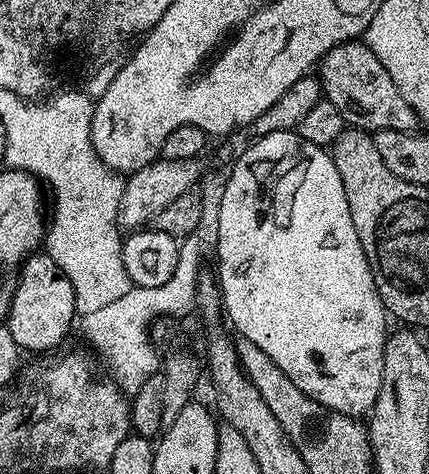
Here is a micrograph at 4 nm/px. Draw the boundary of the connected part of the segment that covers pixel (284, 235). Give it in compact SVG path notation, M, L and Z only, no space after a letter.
M295 130L261 135L251 141L253 143L241 155L239 152L235 156L231 164L232 171L227 172L226 193L222 193L222 205L218 213L214 259L216 255L217 261L220 262L218 282L223 314L226 319L228 315L229 321L236 326L237 336L254 341L254 345L258 345L258 349L262 349L262 353L266 353L266 357L270 357L270 361L274 361L274 365L278 365L278 369L282 369L282 373L286 373L286 377L290 377L290 381L294 381L294 385L298 385L302 393L306 393L306 397L343 415L367 416L378 397L378 389L382 389L384 341L390 331L390 319L374 285L374 277L366 253L362 249L362 241L358 241L358 233L350 217L350 205L346 205L346 189L342 189L342 177L338 177L338 169L331 154L325 148L306 141L296 134Z

